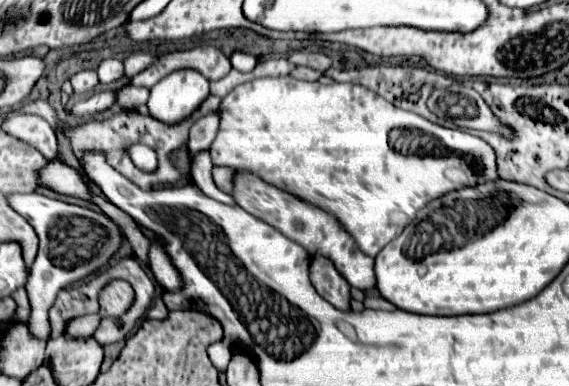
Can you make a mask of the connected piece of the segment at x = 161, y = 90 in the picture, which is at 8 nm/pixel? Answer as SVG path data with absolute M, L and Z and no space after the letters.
M176 70L150 88L146 106L152 118L176 124L188 118L208 94L208 80L202 74L196 70Z

